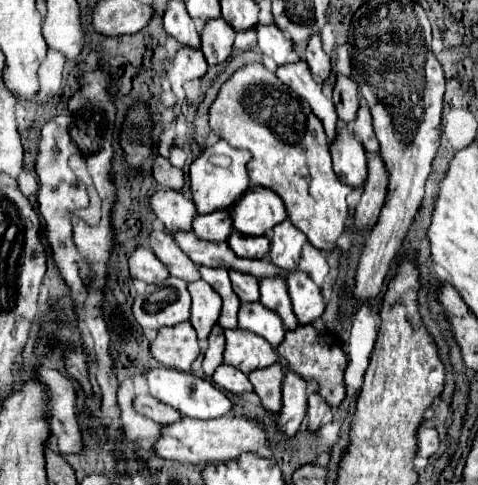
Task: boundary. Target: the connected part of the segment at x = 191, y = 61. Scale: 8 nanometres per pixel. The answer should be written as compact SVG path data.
M181 46L177 50L177 54L171 58L171 64L169 64L167 72L165 72L165 78L169 80L171 90L173 90L179 104L185 100L183 84L187 80L201 78L205 72L207 72L207 62L205 62L201 50L187 48L187 46Z

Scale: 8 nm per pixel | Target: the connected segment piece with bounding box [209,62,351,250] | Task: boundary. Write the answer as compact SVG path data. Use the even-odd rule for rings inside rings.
M251 62L241 66L219 88L209 108L209 126L233 148L251 152L247 164L251 184L265 186L279 194L287 208L287 218L315 248L329 250L335 246L349 216L347 196L351 188L335 176L323 124L311 116L305 100L299 100L299 96L261 62Z

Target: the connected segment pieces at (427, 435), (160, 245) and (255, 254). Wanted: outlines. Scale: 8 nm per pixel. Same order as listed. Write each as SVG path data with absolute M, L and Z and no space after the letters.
M419 428L417 440L419 440L417 454L423 456L423 458L433 456L437 452L437 448L439 448L439 438L437 438L437 430L435 428Z
M153 230L149 234L149 246L155 252L155 256L169 268L171 276L183 278L185 282L199 280L199 266L189 260L189 256L183 254L183 250L175 244L173 236L169 232L157 232Z
M231 232L227 242L241 258L263 258L269 252L269 240L265 236L243 236L241 232Z

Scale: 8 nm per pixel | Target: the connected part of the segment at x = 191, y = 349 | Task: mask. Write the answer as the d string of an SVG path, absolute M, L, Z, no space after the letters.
M183 322L171 328L161 328L157 338L151 342L151 354L167 368L189 372L191 362L199 356L199 344L193 326Z

